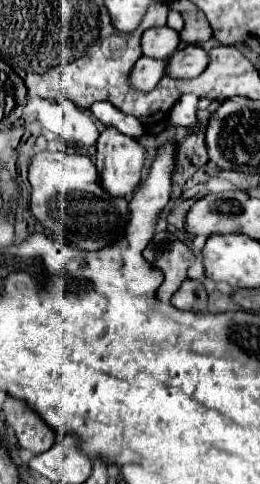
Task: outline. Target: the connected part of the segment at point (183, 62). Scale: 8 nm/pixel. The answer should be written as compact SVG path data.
M189 45L189 47L173 53L167 59L165 75L173 77L173 79L191 79L191 77L201 75L207 65L209 65L207 53L197 45Z

